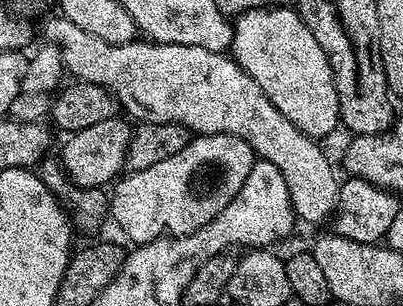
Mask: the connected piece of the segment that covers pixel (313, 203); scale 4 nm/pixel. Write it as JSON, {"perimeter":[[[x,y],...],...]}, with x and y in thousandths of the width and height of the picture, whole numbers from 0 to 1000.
{"perimeter":[[[191,101],[189,114],[189,186],[181,190],[179,209],[174,196],[174,222],[191,235],[196,258],[211,275],[246,278],[253,288],[268,291],[278,304],[290,343],[300,356],[308,353],[328,379],[340,379],[335,389],[347,399],[375,399],[382,405],[447,405],[467,422],[476,438],[504,438],[509,444],[561,444],[583,451],[588,461],[608,458],[620,480],[638,500],[633,503],[648,523],[667,523],[695,562],[700,582],[715,611],[715,663],[732,703],[744,706],[764,732],[784,732],[792,719],[804,719],[826,703],[839,650],[839,585],[824,565],[824,536],[804,513],[804,497],[792,484],[787,461],[772,444],[762,444],[754,431],[739,425],[739,412],[730,412],[730,399],[720,399],[687,359],[672,333],[648,301],[645,284],[635,278],[620,252],[615,252],[596,212],[581,196],[571,193],[563,180],[543,176],[511,163],[501,150],[462,150],[459,144],[390,144],[385,137],[357,137],[367,144],[337,144],[340,137],[320,137],[315,144],[268,144],[261,131],[246,131],[231,118],[221,118],[216,105]]]}

